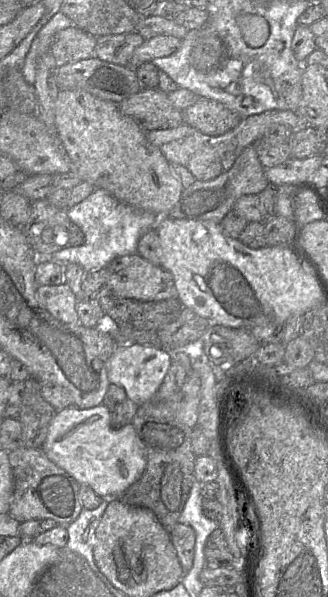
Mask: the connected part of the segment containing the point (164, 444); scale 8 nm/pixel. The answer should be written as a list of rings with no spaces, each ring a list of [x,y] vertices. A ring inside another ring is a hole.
[[[135,415],[131,424],[135,429],[140,448],[145,456],[146,467],[138,480],[130,485],[118,497],[110,498],[117,498],[130,506],[150,509],[164,528],[170,532],[173,527],[179,523],[178,519],[188,499],[192,484],[195,481],[194,462],[196,456],[191,446],[191,431],[193,428],[182,425],[176,420],[158,420],[157,417],[153,416]]]

